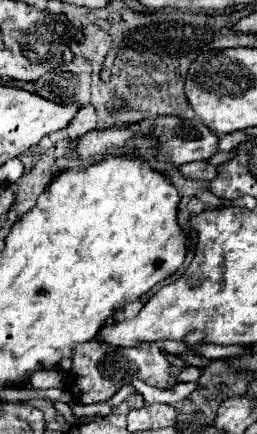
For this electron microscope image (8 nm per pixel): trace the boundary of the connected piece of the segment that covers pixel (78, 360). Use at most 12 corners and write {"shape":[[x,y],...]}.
{"shape":[[156,342],[132,348],[78,344],[70,390],[82,404],[142,380],[166,390],[196,382]]}

